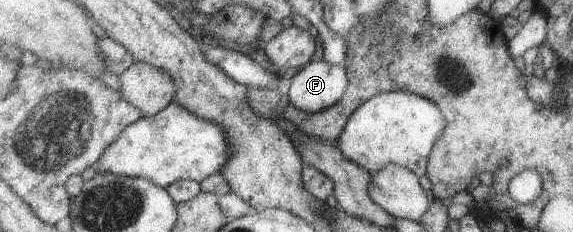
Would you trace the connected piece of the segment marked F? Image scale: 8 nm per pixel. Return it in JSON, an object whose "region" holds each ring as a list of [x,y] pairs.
{"region":[[[323,58],[308,63],[294,75],[288,95],[305,112],[323,112],[343,98],[348,84],[345,65],[329,63]]]}

